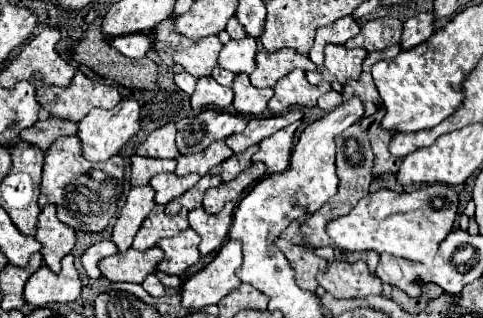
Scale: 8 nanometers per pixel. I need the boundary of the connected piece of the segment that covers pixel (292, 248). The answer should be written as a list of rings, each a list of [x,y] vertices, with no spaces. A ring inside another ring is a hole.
[[[277,238],[275,244],[285,254],[291,268],[295,270],[295,280],[297,280],[299,288],[315,292],[315,288],[319,286],[315,276],[317,276],[317,272],[325,272],[327,260],[315,256],[311,248],[297,246],[297,244],[293,244],[289,240],[283,240],[283,238]]]

